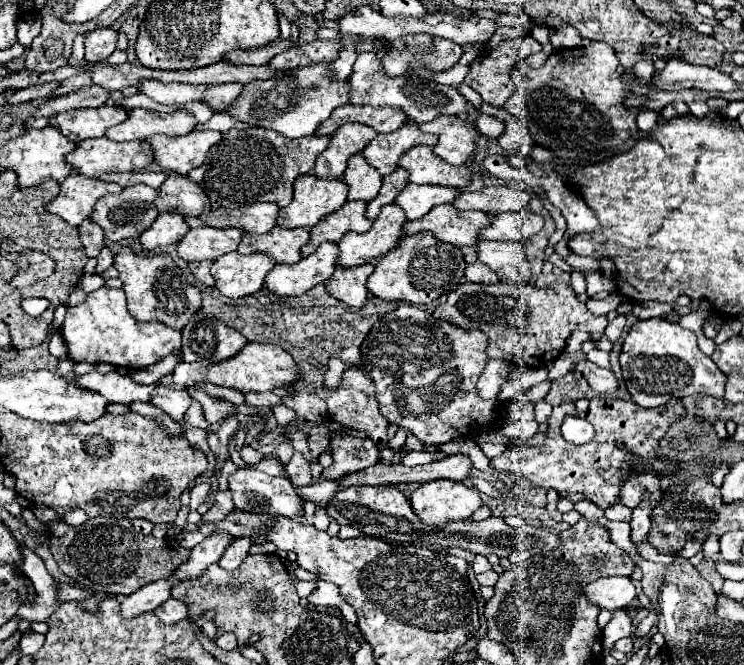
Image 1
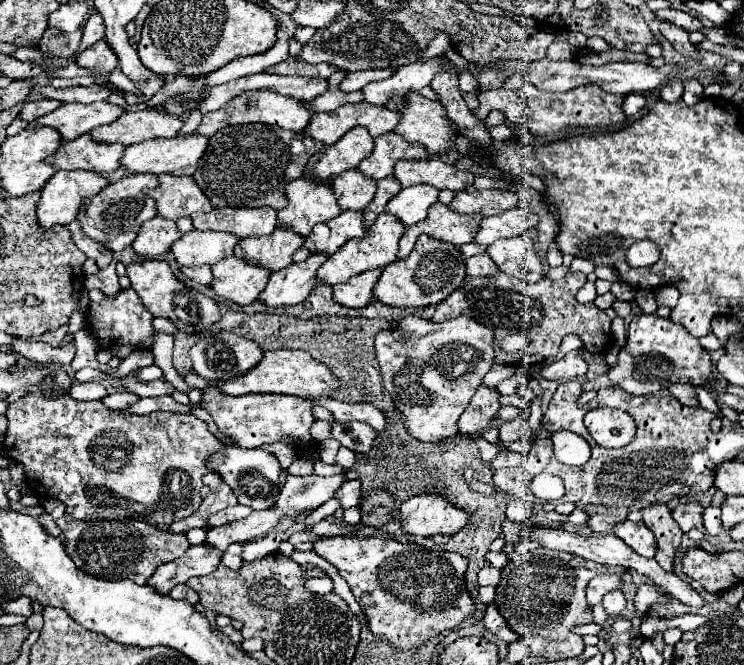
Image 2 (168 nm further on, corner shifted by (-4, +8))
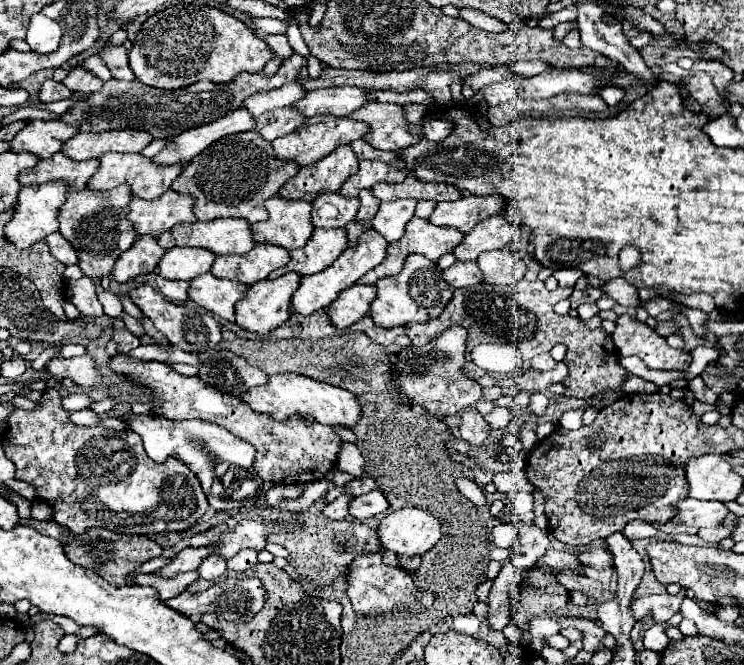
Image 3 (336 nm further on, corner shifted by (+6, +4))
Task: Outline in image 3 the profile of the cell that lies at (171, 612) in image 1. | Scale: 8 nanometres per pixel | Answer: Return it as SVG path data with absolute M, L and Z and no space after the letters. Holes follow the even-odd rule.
M226 578L224 582L218 582L214 586L210 586L204 592L198 594L190 594L190 592L182 592L170 600L166 600L166 604L178 612L182 612L184 616L192 616L192 614L204 614L204 612L212 612L224 620L244 620L248 622L256 612L262 610L264 606L264 586L260 580L254 578L246 578L246 580L232 580Z

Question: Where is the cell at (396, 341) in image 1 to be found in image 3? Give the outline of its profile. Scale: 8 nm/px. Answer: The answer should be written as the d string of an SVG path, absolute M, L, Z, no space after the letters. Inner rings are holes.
M450 326L436 340L424 346L408 346L394 356L390 368L390 384L398 390L400 398L408 406L422 406L428 418L442 420L458 414L480 400L480 384L464 374L466 364L466 328Z

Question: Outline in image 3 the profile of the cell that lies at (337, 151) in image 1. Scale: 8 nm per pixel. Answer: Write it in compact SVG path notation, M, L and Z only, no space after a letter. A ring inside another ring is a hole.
M340 144L326 158L302 166L298 174L280 188L278 194L288 200L300 200L304 196L304 200L312 200L316 194L340 190L346 178L350 178L354 172L358 172L358 156L348 144Z

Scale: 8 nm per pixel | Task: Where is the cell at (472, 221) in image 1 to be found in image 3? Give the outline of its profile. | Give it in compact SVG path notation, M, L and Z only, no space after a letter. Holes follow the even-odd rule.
M414 216L406 224L404 236L388 246L388 256L378 268L372 268L362 276L362 284L376 284L376 280L398 274L402 270L402 264L408 254L418 252L424 254L430 260L438 260L442 254L452 252L464 238L464 232L458 232L456 228L450 226L434 226L426 218Z

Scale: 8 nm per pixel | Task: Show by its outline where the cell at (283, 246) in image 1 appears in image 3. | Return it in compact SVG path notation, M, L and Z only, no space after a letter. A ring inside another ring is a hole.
M256 244L244 256L218 256L212 266L212 274L252 286L258 280L268 278L272 270L282 268L288 260L290 256L284 248L274 244Z

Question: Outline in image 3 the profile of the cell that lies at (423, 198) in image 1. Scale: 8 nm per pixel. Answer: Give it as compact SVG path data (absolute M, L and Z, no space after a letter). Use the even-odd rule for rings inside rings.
M390 200L382 202L378 214L372 220L372 228L378 230L388 242L396 242L404 236L406 222L414 216L418 200Z

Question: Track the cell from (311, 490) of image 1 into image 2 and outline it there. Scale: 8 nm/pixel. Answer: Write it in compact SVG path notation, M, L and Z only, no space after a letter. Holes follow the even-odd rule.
M352 480L352 482L344 482L338 492L334 494L336 498L340 498L342 508L352 508L358 506L362 500L362 484L360 480Z

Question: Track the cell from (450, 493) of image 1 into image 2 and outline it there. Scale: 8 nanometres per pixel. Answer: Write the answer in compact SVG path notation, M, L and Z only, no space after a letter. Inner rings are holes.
M420 494L412 496L400 504L402 530L412 536L432 538L436 534L454 536L462 526L466 526L468 514L448 504L444 496Z

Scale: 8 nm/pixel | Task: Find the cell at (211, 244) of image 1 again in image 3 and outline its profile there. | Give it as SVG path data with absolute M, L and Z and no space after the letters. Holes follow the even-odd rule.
M170 248L160 264L158 274L170 280L192 280L204 272L208 272L214 264L214 252L206 252L206 248Z

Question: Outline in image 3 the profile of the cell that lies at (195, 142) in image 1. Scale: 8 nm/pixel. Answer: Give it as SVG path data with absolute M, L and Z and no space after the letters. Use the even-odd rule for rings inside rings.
M106 152L100 158L100 168L98 172L90 178L88 188L90 190L112 190L120 184L130 184L132 186L132 194L138 198L146 198L146 200L154 200L160 194L164 194L172 182L176 180L176 176L180 176L184 170L184 164L174 164L170 168L158 168L158 164L152 162L152 158L146 158L142 154L116 154L116 152Z

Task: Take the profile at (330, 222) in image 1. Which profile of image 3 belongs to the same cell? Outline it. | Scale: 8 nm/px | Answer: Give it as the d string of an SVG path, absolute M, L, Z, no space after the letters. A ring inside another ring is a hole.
M316 228L312 238L304 248L290 252L290 262L280 270L274 270L268 278L282 276L286 272L298 272L302 276L322 272L328 268L346 248L346 230L344 228Z

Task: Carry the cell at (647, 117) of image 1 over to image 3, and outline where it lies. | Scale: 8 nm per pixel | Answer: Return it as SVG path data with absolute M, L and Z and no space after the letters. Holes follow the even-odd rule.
M608 86L606 90L598 92L598 96L600 96L606 104L610 104L610 106L618 106L618 104L624 100L626 90L624 90L624 88L616 88L616 86Z

